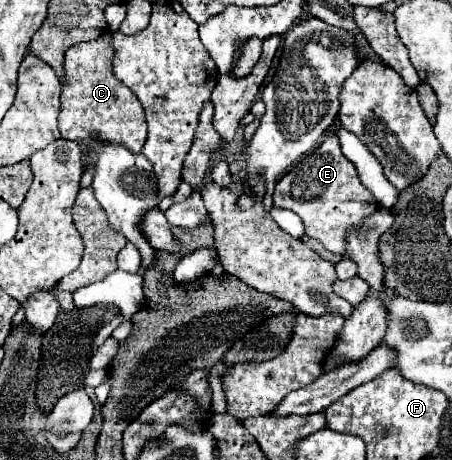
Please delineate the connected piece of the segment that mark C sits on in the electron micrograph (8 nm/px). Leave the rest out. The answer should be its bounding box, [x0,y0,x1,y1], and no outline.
[59,33,147,187]

